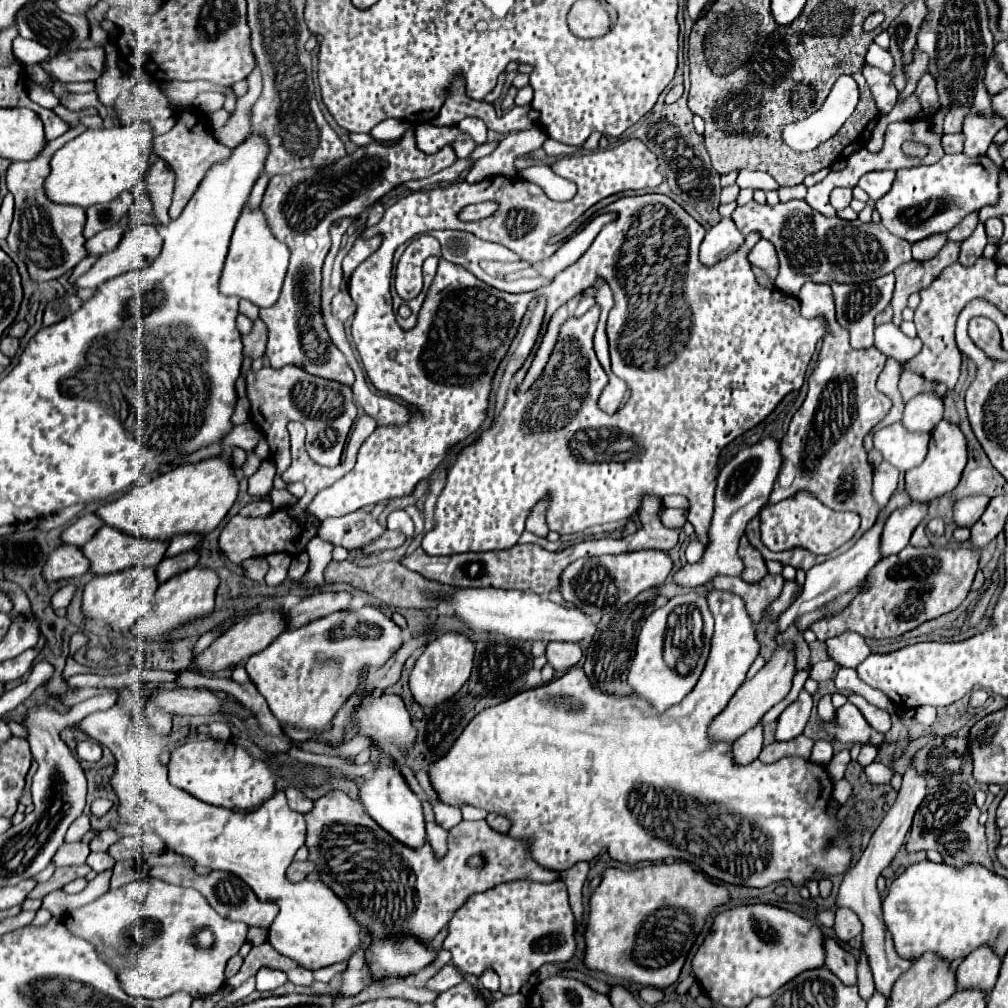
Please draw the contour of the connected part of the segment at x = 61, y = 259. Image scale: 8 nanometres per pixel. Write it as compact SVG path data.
M64 133L56 141L46 143L46 147L40 151L38 157L32 161L14 161L8 167L6 173L6 183L8 191L16 199L16 211L14 211L14 221L10 227L8 235L8 245L12 251L18 253L18 257L28 265L28 273L34 281L50 281L58 279L66 271L74 269L86 255L84 249L84 209L74 207L74 205L56 205L48 201L44 195L42 183L48 177L48 161L56 149L60 149L66 141L70 141L74 135Z

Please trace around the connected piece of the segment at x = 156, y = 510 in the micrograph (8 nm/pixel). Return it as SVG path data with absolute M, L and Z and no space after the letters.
M226 457L204 459L198 463L184 463L174 467L150 483L138 487L134 485L128 493L112 503L100 505L96 517L106 525L142 539L172 541L180 533L208 535L226 517L238 495L238 477Z

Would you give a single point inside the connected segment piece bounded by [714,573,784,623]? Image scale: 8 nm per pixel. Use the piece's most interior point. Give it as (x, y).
(757, 595)

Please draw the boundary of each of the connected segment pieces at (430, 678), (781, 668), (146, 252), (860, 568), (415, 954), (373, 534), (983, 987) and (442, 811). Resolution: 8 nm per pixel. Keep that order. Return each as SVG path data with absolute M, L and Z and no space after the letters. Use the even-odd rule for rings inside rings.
M446 633L424 647L424 653L416 659L410 673L410 691L420 707L432 707L452 697L470 677L474 659L474 643L460 633Z
M780 645L774 653L774 657L758 671L754 679L748 679L742 683L742 687L736 691L736 695L730 699L730 705L714 717L714 721L708 727L708 739L712 741L724 741L724 743L734 743L738 737L742 737L748 729L756 727L760 719L764 717L766 711L770 711L776 703L780 703L792 687L792 677L796 673L794 665L794 653L792 645Z
M132 223L124 231L120 245L112 251L102 255L92 269L78 279L78 287L98 287L100 283L122 275L130 269L142 269L152 263L162 249L162 237L158 235L154 225L146 223Z
M878 521L870 531L866 531L860 541L848 549L846 553L838 555L836 559L828 559L820 565L814 565L812 569L808 569L806 573L806 583L804 583L804 593L778 617L778 633L786 631L790 625L796 623L796 619L800 619L804 613L812 613L820 607L824 607L828 601L832 601L834 597L838 597L840 593L846 593L848 589L854 589L856 585L860 585L866 579L866 573L876 565L876 561L880 559L880 551L878 551L878 543L880 543L880 533L882 533L882 525L884 521Z
M378 939L366 949L366 963L370 965L376 977L384 977L390 973L398 975L414 975L430 961L434 961L436 953L428 951L424 943L416 939L396 941L396 939Z
M354 511L344 517L324 521L320 531L320 539L342 545L346 549L362 549L378 539L386 529L378 525L378 521L366 511Z
M988 945L972 951L956 969L956 991L978 989L982 993L990 991L996 983L1000 971L1000 959L992 953Z
M430 799L430 803L434 805L436 823L442 825L444 829L450 829L450 827L454 827L454 825L458 825L462 821L462 815L460 815L458 807L452 807L452 805L446 805L446 803L436 803L432 799Z

